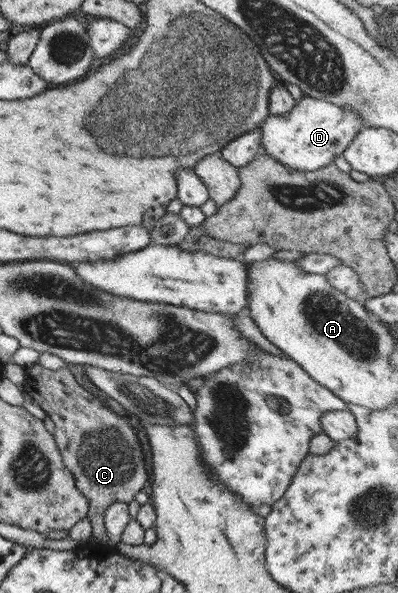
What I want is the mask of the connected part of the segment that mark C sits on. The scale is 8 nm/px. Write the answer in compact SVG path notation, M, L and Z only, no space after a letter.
M38 363L26 367L22 389L49 414L55 423L54 439L63 462L72 471L79 492L89 502L88 517L92 534L107 544L110 540L104 525L104 512L115 502L131 503L138 492L148 488L147 462L137 432L117 413L108 409L91 392L81 387L67 367L54 370Z

